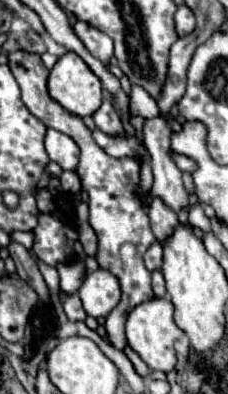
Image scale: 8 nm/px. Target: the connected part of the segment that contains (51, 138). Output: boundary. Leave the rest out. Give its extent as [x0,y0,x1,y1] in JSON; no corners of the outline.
[44,129,80,171]

